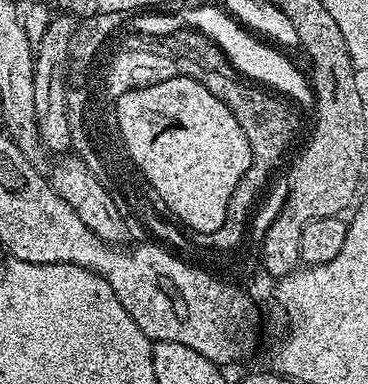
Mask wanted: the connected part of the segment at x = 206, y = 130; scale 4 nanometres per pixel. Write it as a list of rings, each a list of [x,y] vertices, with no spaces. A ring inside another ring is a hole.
[[[178,76],[158,82],[158,86],[139,88],[132,96],[124,96],[124,100],[120,100],[120,124],[124,124],[124,136],[128,136],[132,156],[140,160],[149,174],[154,174],[156,189],[162,190],[170,204],[180,204],[180,210],[186,208],[204,218],[204,228],[212,228],[212,222],[220,218],[220,204],[227,204],[230,186],[236,177],[244,177],[252,165],[250,142],[246,134],[242,134],[242,126],[238,126],[238,118],[234,118],[231,110],[214,98],[206,86],[188,76]]]

